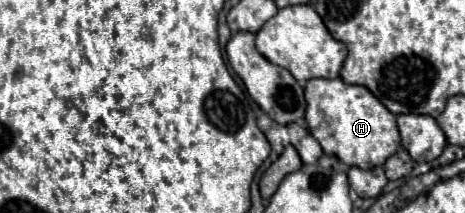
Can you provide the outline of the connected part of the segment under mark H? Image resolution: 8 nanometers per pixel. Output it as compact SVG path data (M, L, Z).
M340 77L338 79L310 79L306 83L306 123L310 135L318 139L326 155L336 157L340 163L348 167L372 169L384 165L390 155L394 155L400 147L400 135L396 127L396 115L392 115L366 87L362 85L346 85Z

